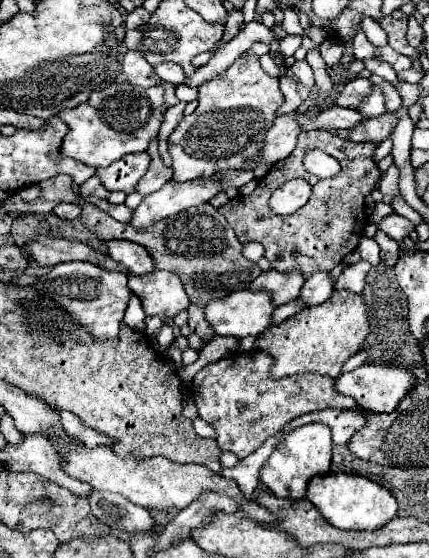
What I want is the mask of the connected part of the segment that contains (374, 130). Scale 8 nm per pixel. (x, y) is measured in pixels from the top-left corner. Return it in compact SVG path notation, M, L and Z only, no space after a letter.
M384 113L380 117L366 119L366 121L362 121L362 125L358 125L358 129L348 131L348 139L356 141L356 143L372 141L372 143L378 145L390 135L390 131L394 129L396 121L398 121L398 117L392 115L392 113Z

